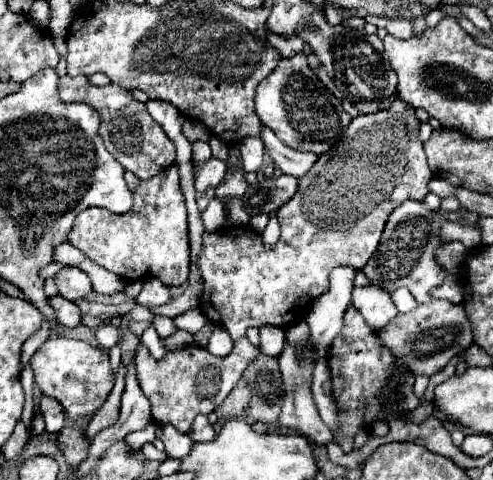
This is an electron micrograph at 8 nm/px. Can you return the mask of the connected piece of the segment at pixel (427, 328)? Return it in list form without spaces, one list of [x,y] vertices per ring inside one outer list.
[[[434,300],[430,304],[422,304],[408,314],[398,314],[388,326],[378,330],[382,344],[390,348],[394,356],[398,356],[414,374],[432,376],[442,370],[452,356],[466,350],[472,344],[474,332],[472,322],[464,310],[464,304],[452,304],[448,300]]]

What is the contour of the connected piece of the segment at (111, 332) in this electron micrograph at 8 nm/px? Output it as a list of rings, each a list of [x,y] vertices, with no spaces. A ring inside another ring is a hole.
[[[106,324],[106,326],[100,326],[98,332],[96,332],[102,348],[112,348],[118,344],[118,336],[120,336],[120,328],[112,326],[112,324]]]

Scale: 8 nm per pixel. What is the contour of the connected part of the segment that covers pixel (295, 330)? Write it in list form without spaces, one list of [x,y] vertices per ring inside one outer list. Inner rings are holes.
[[[298,320],[298,322],[292,322],[288,328],[286,328],[286,338],[288,338],[288,348],[282,350],[280,358],[278,358],[278,364],[280,364],[280,374],[282,374],[282,380],[286,384],[286,396],[284,396],[284,406],[282,406],[282,412],[280,412],[280,418],[278,418],[278,428],[286,428],[286,430],[296,430],[298,434],[306,436],[310,440],[312,446],[316,448],[326,448],[332,440],[334,440],[334,434],[328,430],[328,426],[320,420],[318,416],[318,410],[316,410],[316,404],[312,400],[312,392],[310,392],[310,382],[312,382],[312,360],[306,358],[304,362],[298,362],[296,358],[296,350],[294,346],[298,342],[302,342],[304,338],[308,336],[308,326],[304,320]]]

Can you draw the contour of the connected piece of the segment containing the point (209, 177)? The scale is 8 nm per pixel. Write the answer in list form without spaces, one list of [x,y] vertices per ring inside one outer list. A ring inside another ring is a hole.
[[[210,158],[200,168],[194,166],[192,162],[192,174],[194,174],[194,188],[196,188],[196,204],[198,204],[198,210],[204,212],[208,202],[214,196],[216,186],[222,182],[226,174],[226,162]]]

